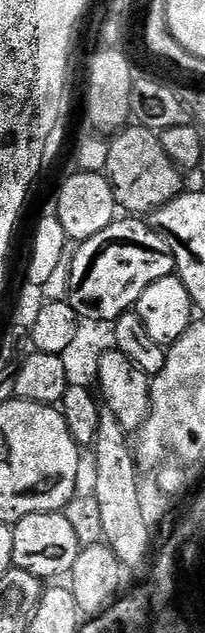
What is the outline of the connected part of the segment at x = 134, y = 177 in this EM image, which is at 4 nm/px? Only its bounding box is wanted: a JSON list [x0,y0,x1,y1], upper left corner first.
[104,124,183,216]

